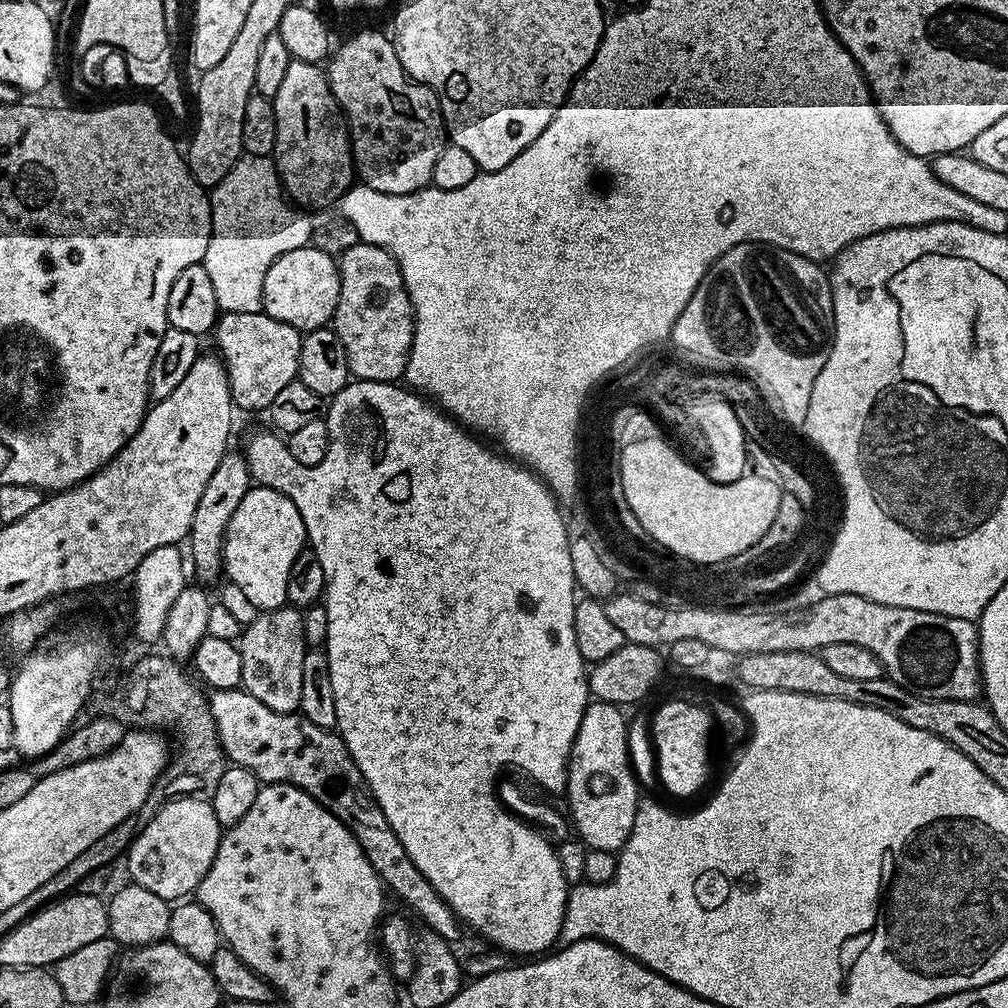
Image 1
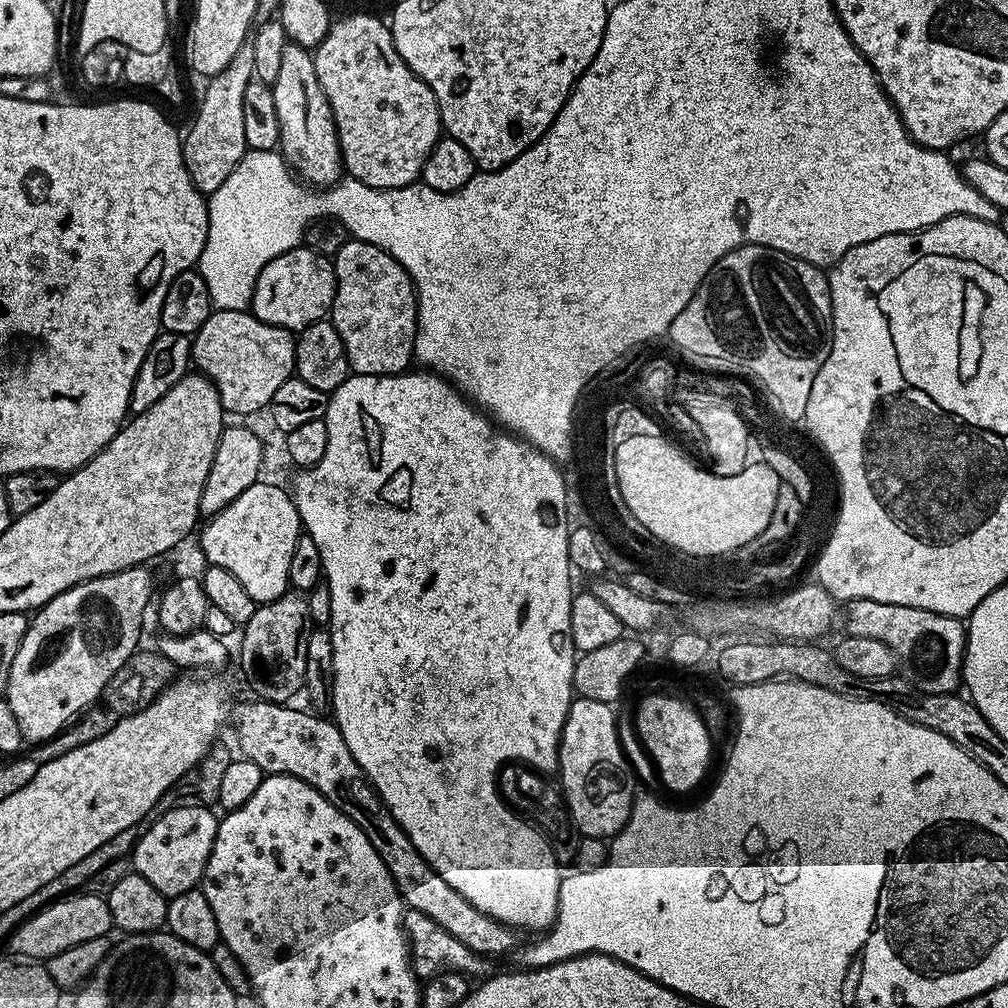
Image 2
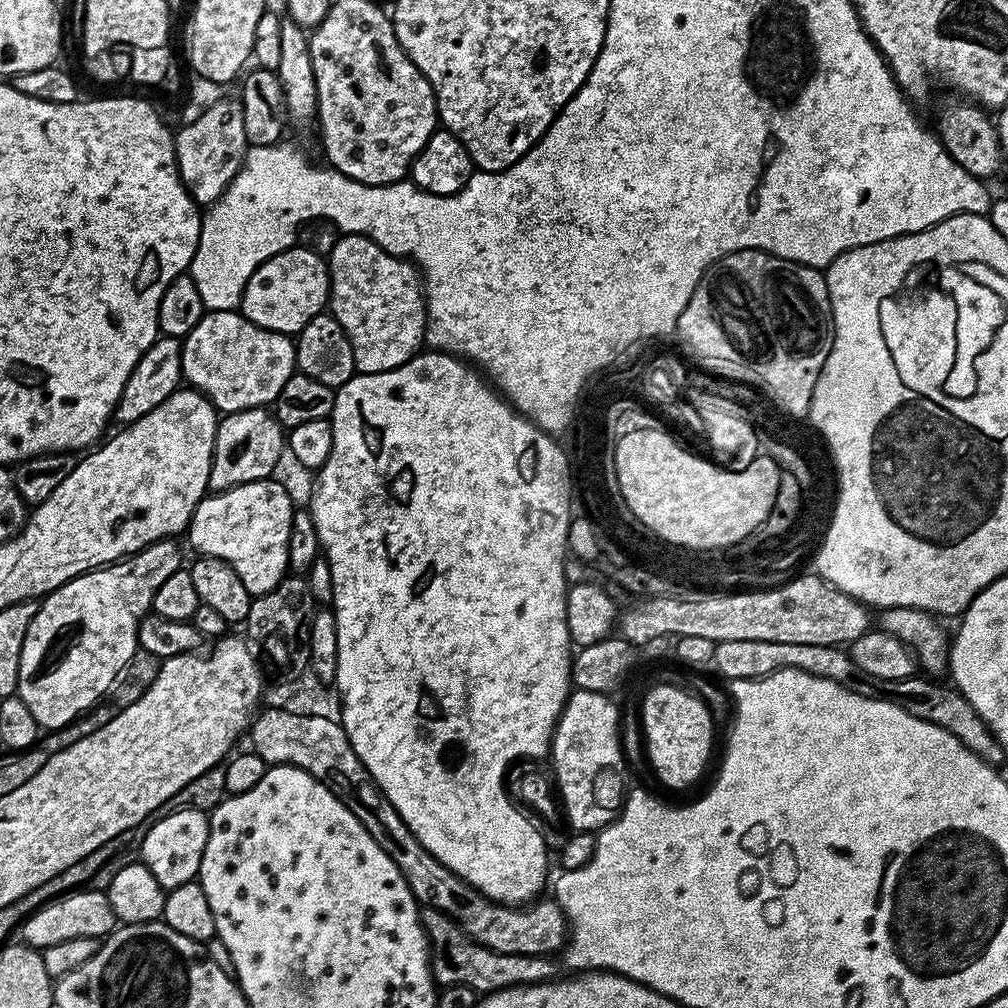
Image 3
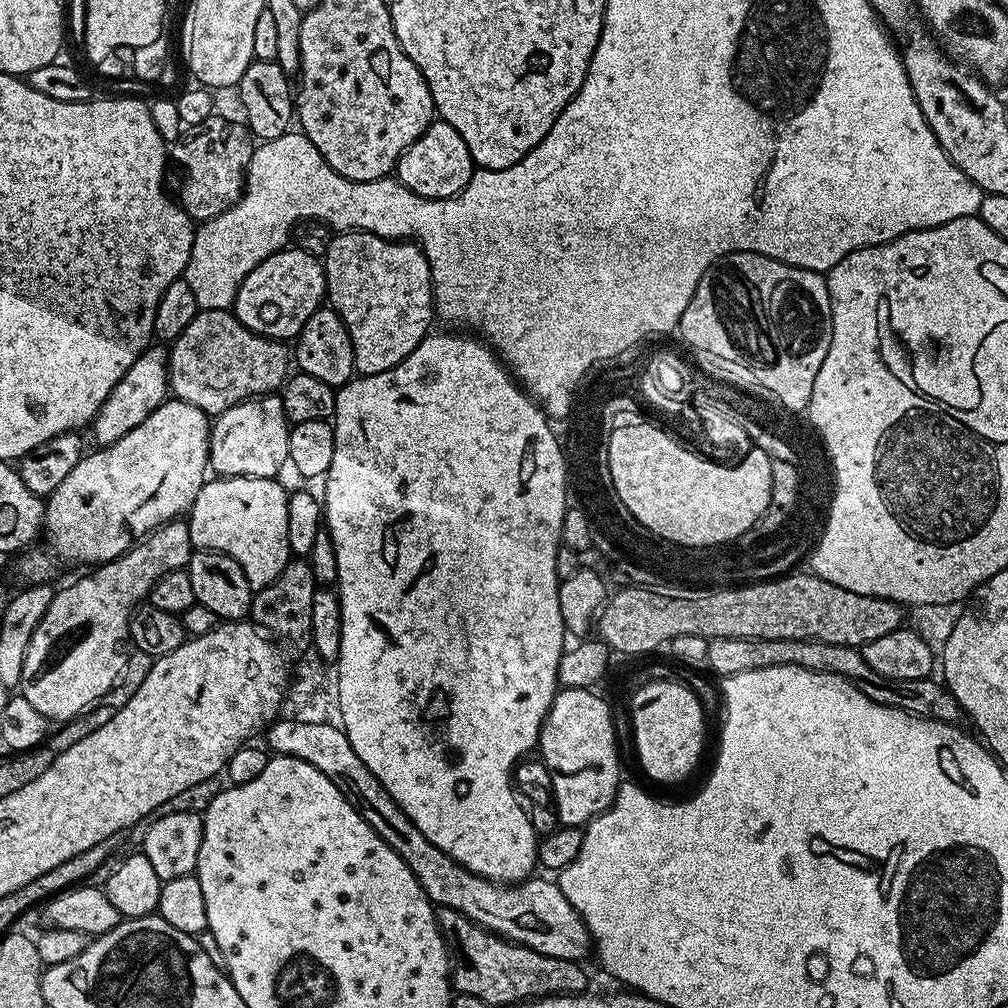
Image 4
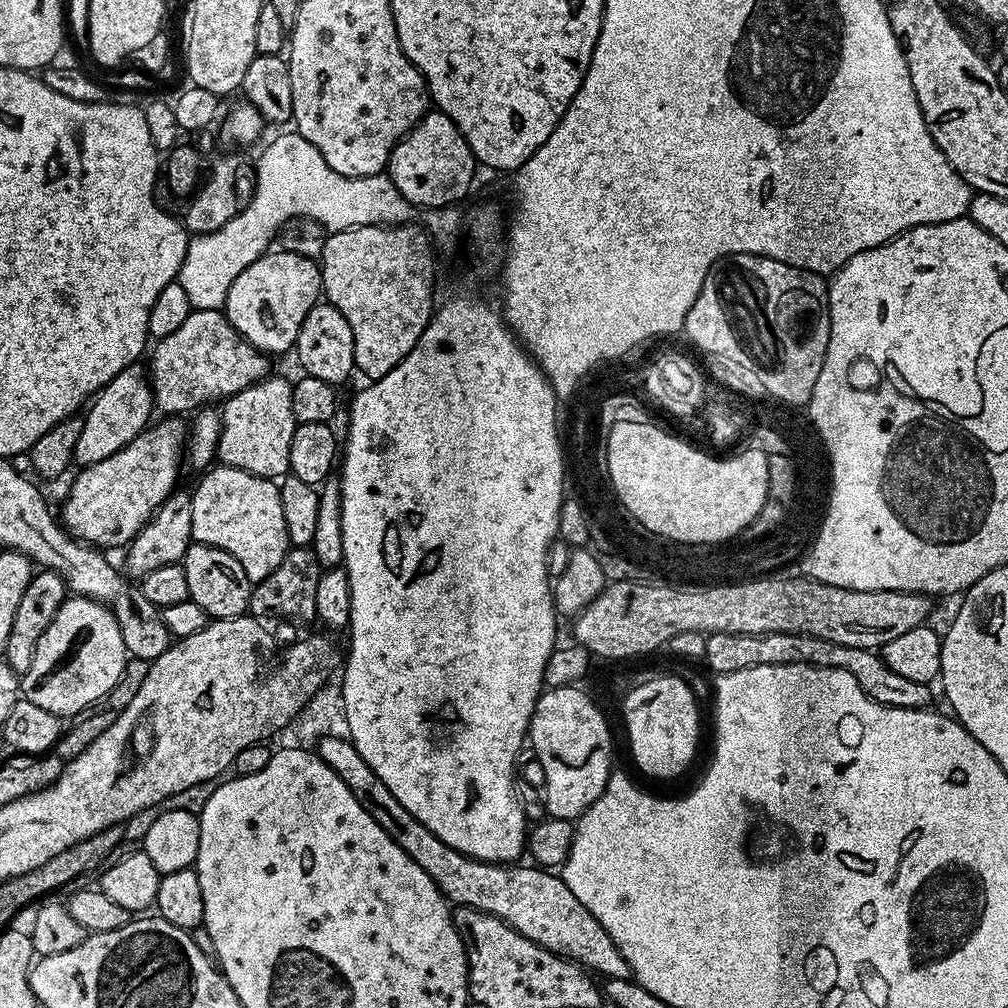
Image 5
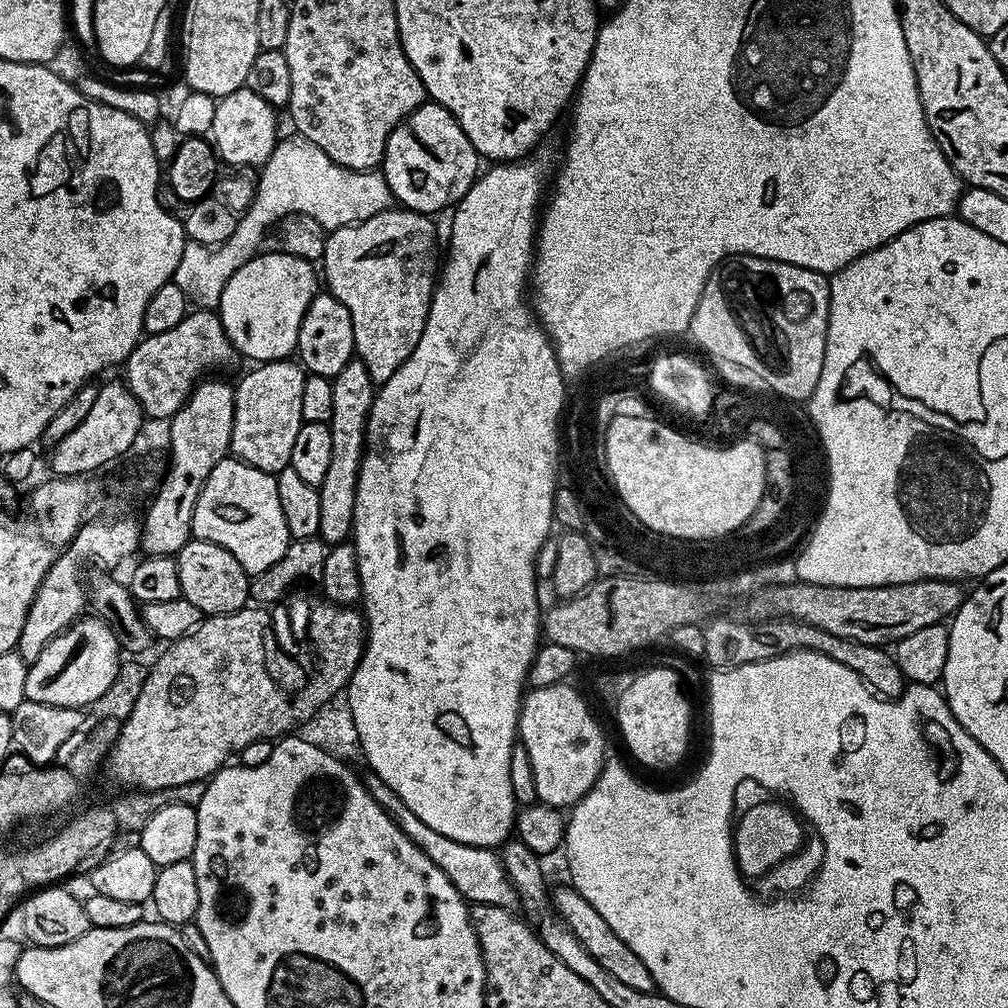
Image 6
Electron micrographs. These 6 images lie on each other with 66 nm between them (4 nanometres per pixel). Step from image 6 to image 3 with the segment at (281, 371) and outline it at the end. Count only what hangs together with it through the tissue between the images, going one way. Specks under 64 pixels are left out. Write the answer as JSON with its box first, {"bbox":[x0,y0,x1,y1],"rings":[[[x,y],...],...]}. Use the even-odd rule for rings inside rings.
{"bbox":[208,408,286,490],"rings":[[[268,408],[229,412],[216,425],[216,449],[212,455],[208,487],[212,490],[236,488],[273,475],[280,455],[286,452],[286,432]]]}

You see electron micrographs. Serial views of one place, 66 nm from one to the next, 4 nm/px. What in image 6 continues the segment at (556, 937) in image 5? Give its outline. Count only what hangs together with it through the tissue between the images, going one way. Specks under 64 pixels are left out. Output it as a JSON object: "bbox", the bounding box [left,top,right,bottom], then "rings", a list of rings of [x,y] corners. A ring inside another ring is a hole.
{"bbox":[366,774,656,992],"rings":[[[375,774],[369,775],[366,783],[368,793],[372,795],[374,802],[378,802],[378,806],[382,806],[382,810],[400,827],[402,834],[406,834],[422,850],[422,854],[426,854],[426,858],[430,858],[430,862],[434,862],[434,866],[438,866],[438,870],[442,870],[442,874],[448,876],[465,901],[503,908],[512,908],[517,903],[516,888],[509,882],[500,857],[493,849],[459,844],[454,842],[454,838],[446,838],[446,834],[438,834],[438,830],[430,830],[430,826],[422,822],[414,814],[414,810],[406,807],[402,798],[398,798],[398,794],[394,794],[394,790],[390,790],[390,786],[383,784]],[[553,887],[550,892],[550,904],[555,915],[568,925],[569,930],[580,939],[582,946],[590,950],[590,958],[594,958],[594,962],[598,962],[601,966],[606,966],[606,970],[610,970],[614,978],[618,978],[633,990],[650,992],[656,988],[650,970],[646,970],[646,962],[642,962],[642,958],[638,958],[638,954],[634,954],[634,950],[630,950],[630,946],[626,946],[626,942],[622,942],[622,938],[618,938],[614,930],[610,930],[606,918],[602,918],[602,914],[598,914],[598,910],[594,910],[594,906],[590,906],[590,902],[586,902],[586,898],[582,898],[582,894],[577,892],[575,887]]]}

